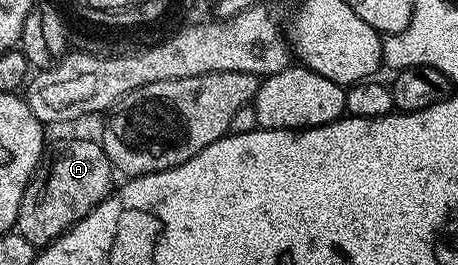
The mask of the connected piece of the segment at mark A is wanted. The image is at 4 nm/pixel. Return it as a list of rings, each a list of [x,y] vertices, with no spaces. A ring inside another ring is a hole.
[[[97,139],[62,140],[51,148],[49,145],[34,168],[24,198],[20,198],[16,231],[35,246],[50,244],[106,200],[116,184],[113,175],[110,159]]]

